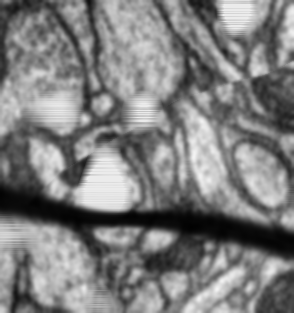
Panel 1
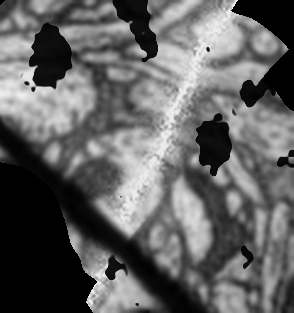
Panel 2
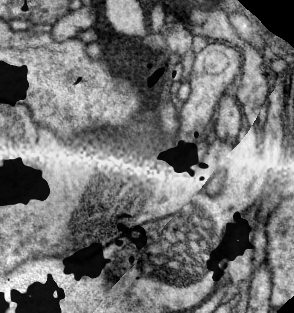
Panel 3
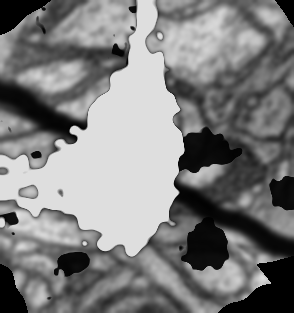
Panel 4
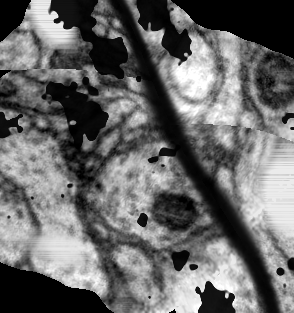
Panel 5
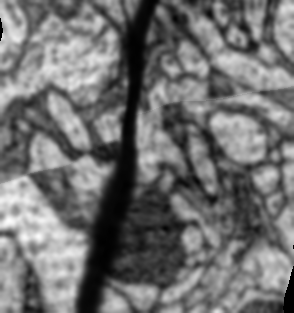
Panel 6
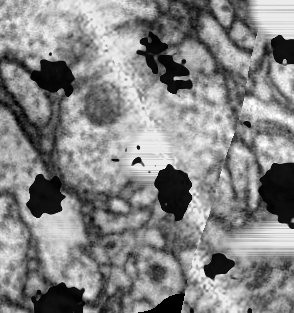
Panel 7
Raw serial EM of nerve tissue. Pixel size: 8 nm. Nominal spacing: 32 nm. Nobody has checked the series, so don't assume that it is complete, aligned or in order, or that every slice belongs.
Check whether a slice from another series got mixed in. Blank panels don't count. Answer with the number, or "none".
3

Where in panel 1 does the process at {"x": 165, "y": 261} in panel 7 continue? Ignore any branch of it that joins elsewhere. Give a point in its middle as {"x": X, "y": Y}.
{"x": 146, "y": 303}

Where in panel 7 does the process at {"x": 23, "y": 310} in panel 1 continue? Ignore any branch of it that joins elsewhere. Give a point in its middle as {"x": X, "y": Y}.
{"x": 36, "y": 285}

